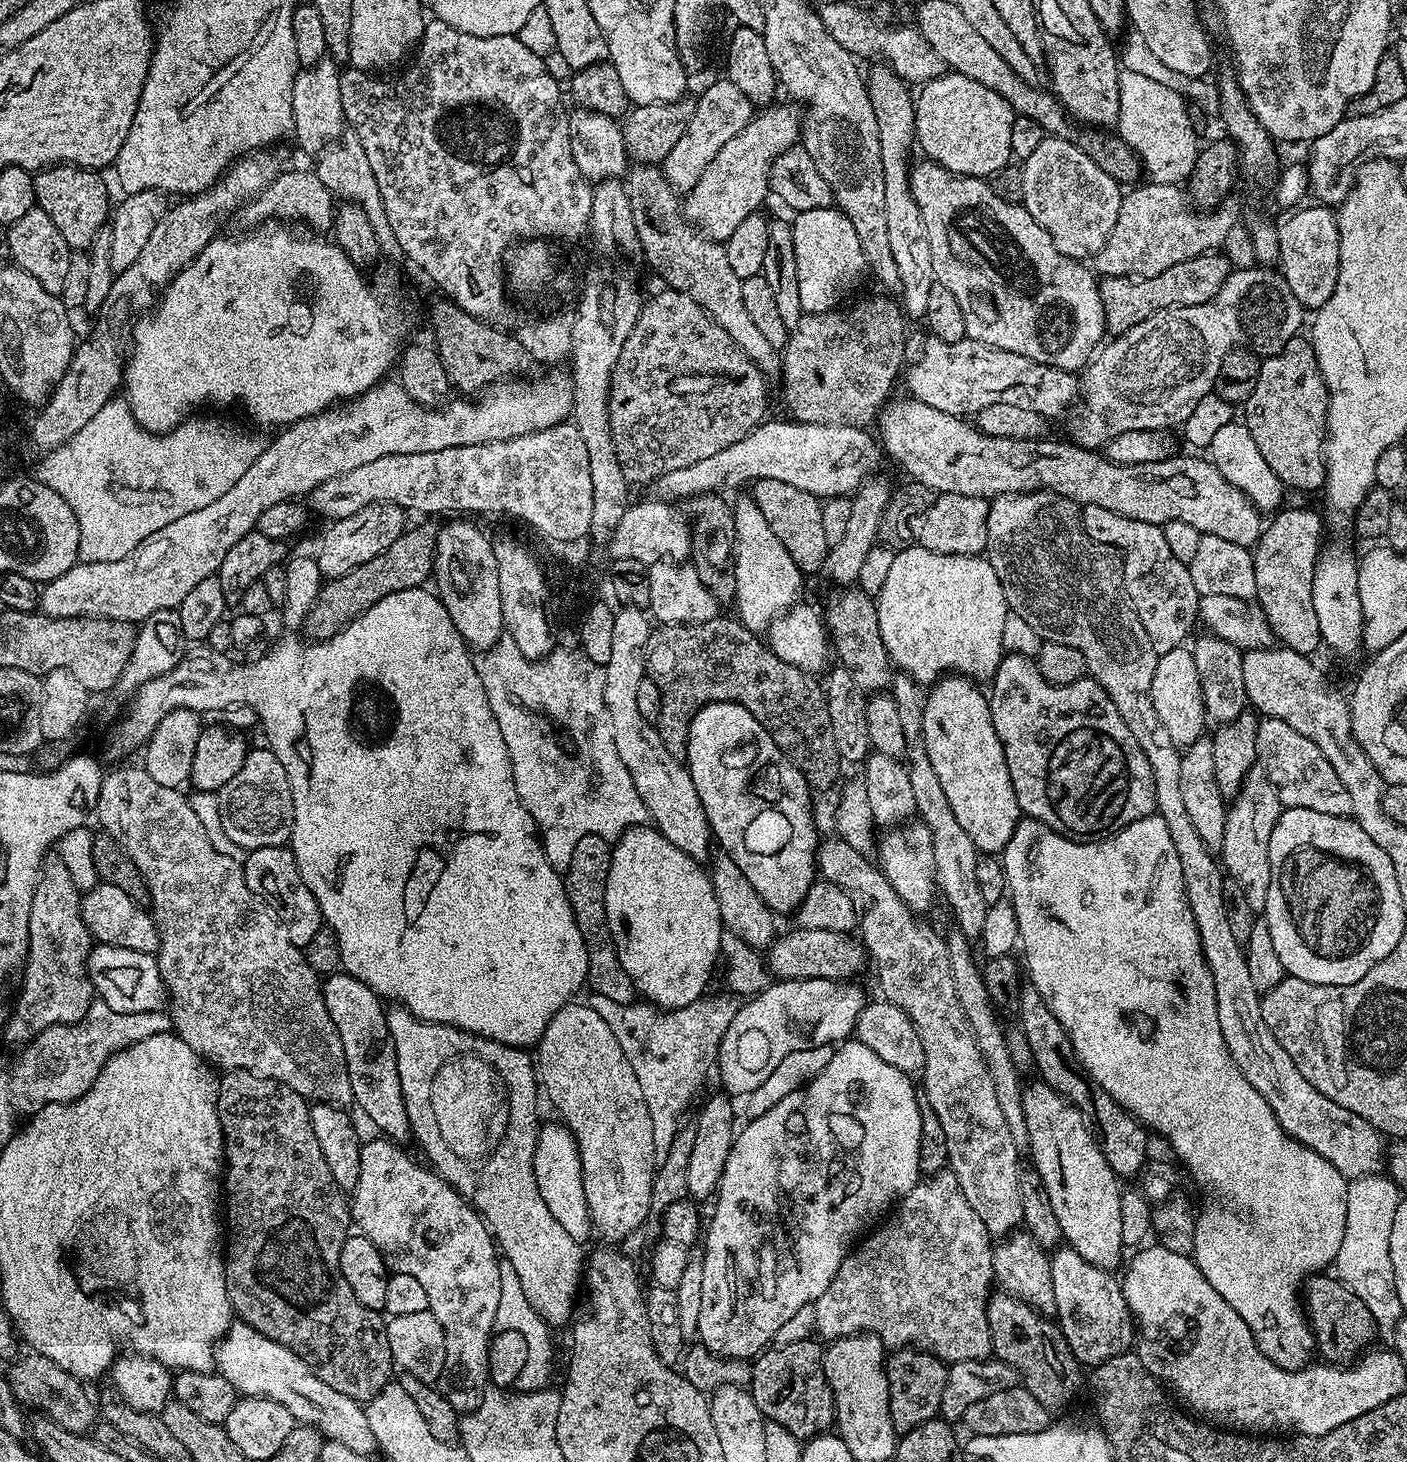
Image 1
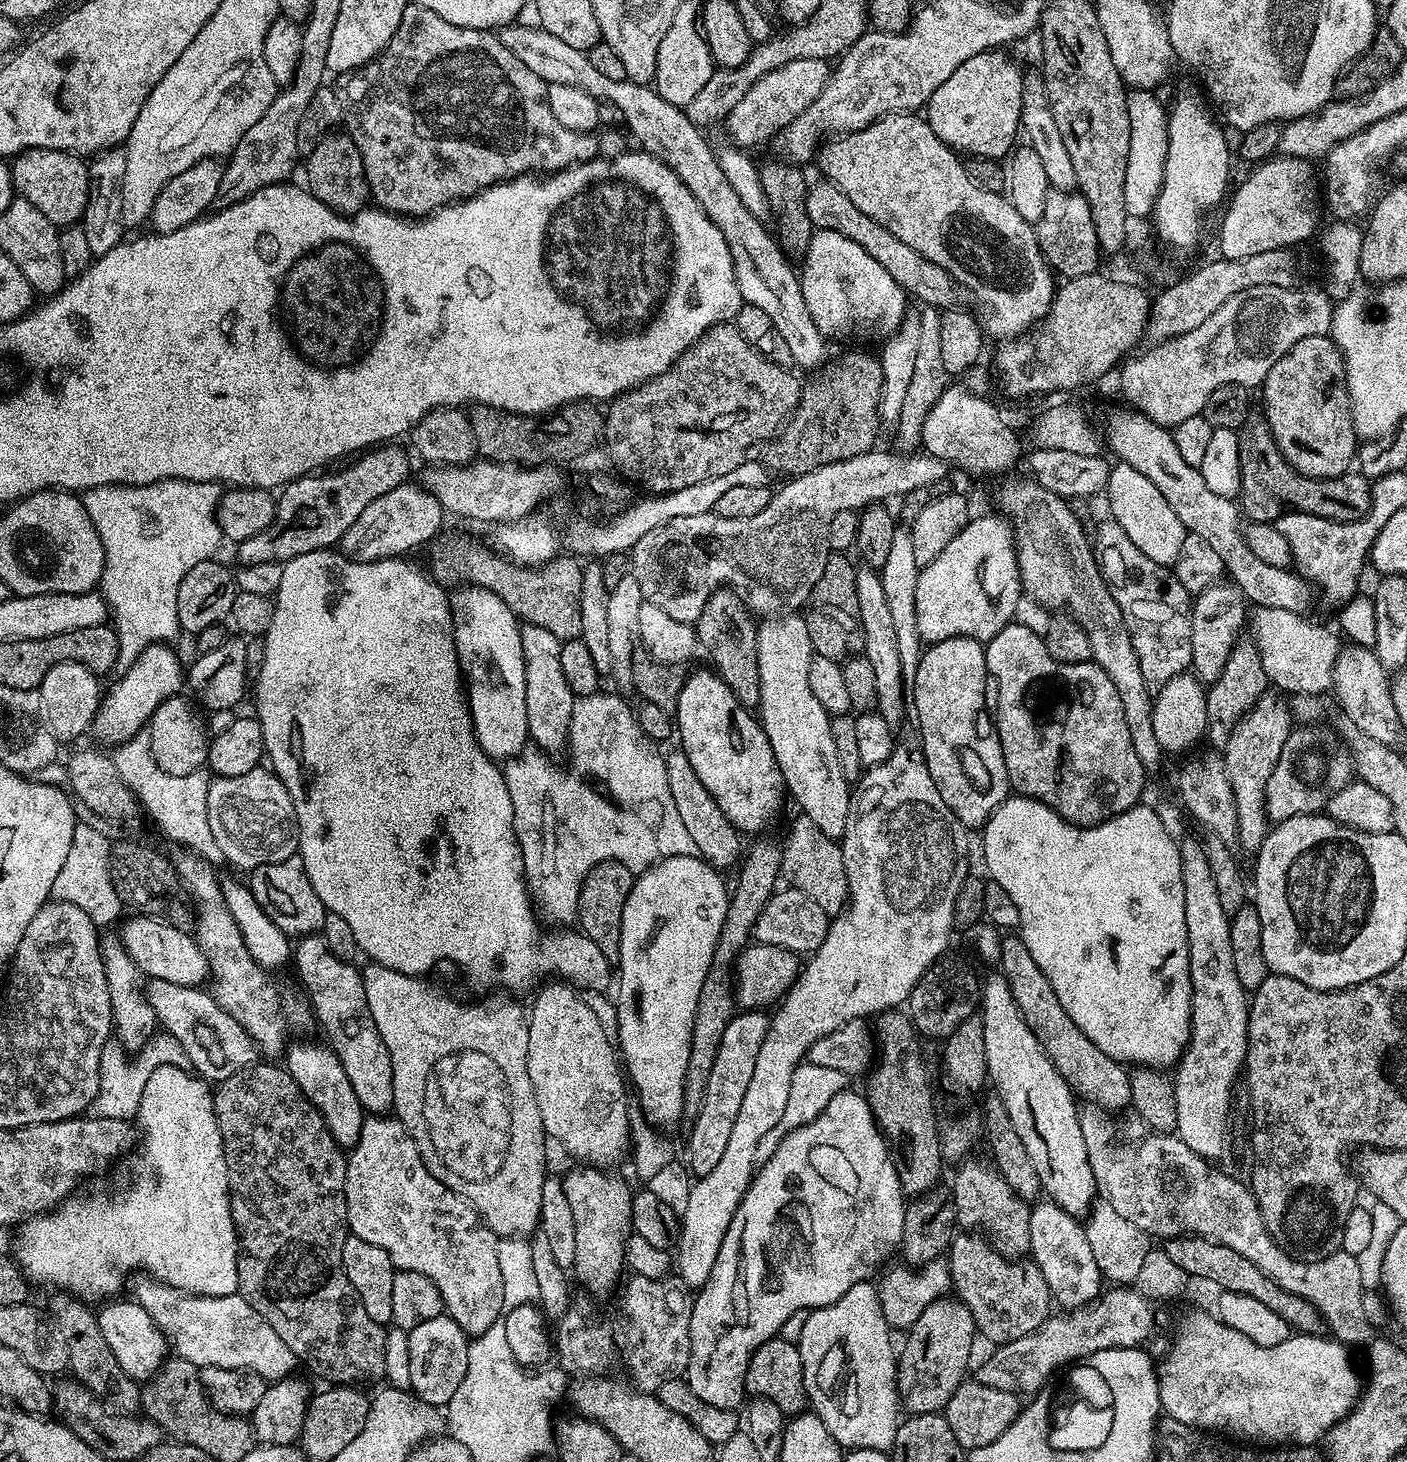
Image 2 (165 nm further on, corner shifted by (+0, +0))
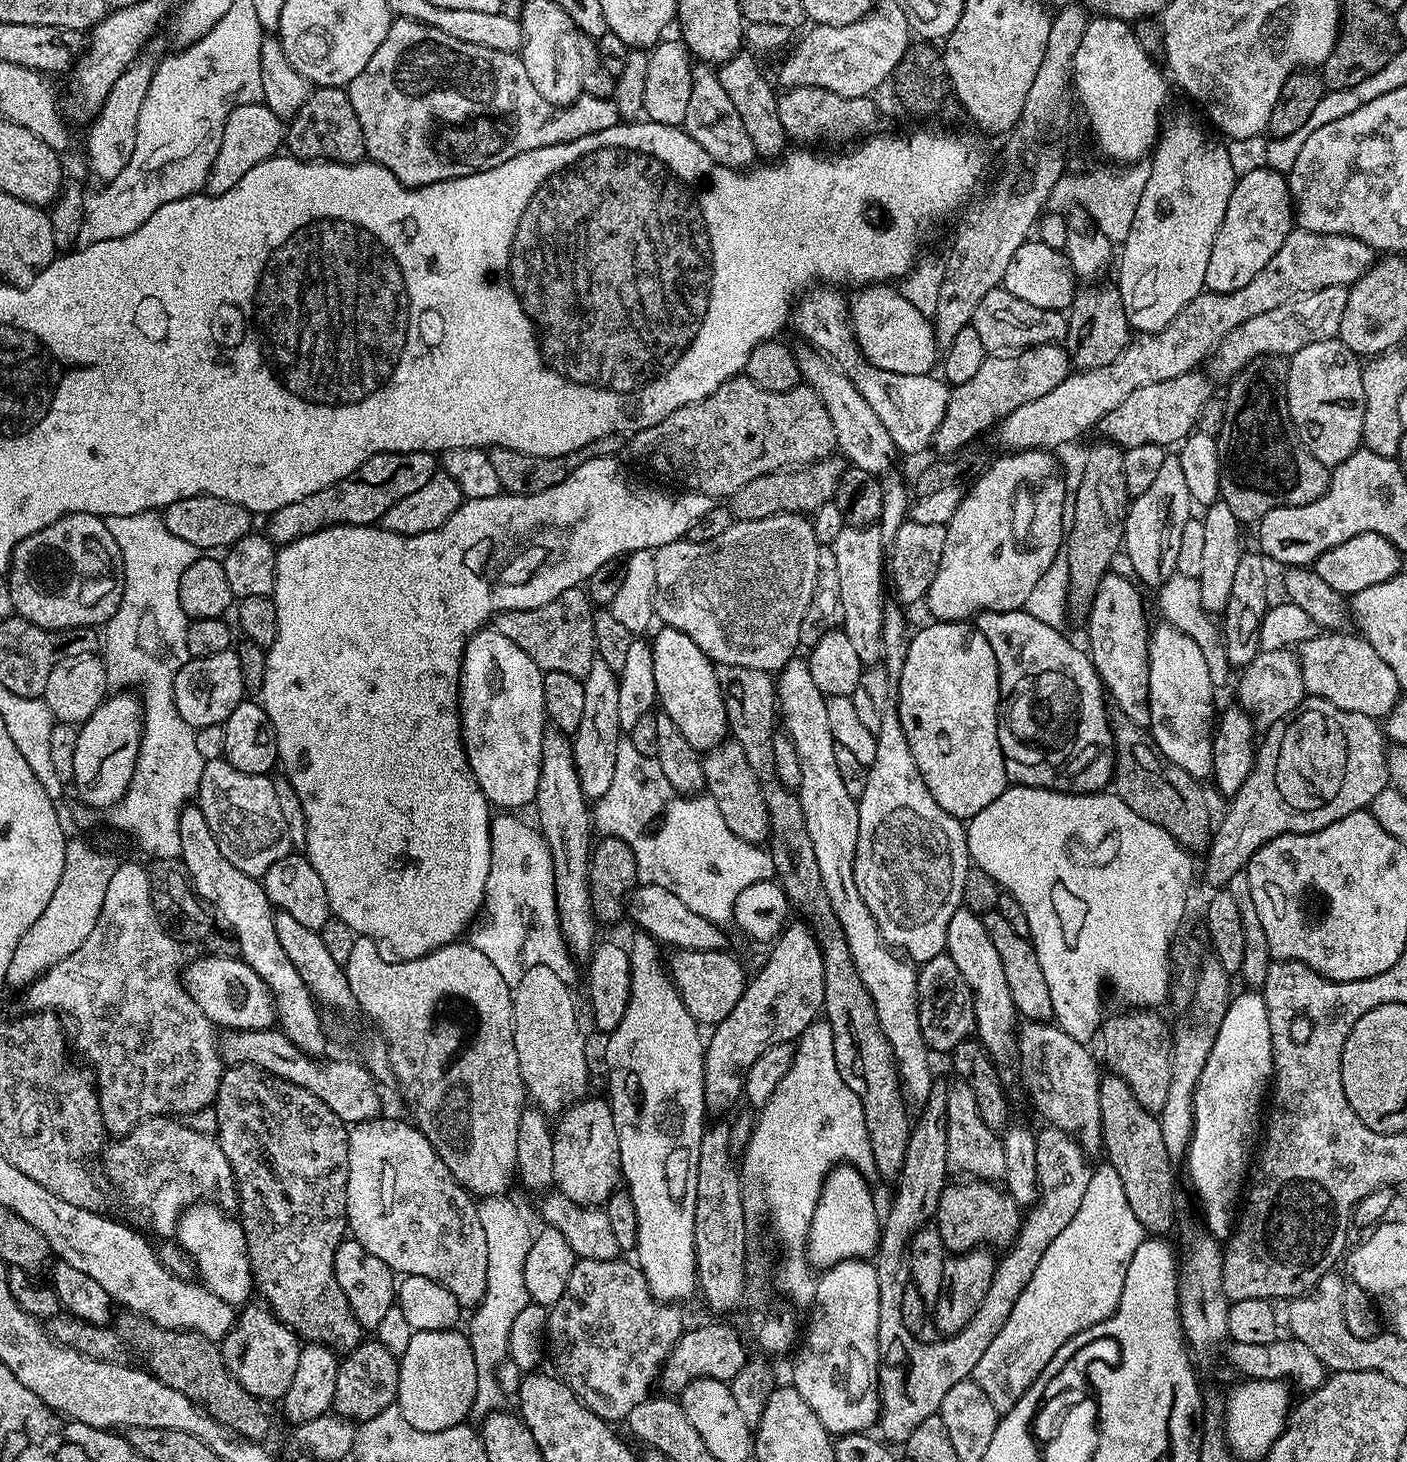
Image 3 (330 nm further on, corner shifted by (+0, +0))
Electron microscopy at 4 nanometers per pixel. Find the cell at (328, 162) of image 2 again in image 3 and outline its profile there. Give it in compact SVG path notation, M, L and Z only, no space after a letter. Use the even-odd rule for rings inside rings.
M313 87L308 93L306 102L298 110L296 117L286 128L286 148L291 155L309 162L327 162L330 164L359 164L365 159L362 126L358 126L358 118L354 106L350 106L350 98L344 88Z

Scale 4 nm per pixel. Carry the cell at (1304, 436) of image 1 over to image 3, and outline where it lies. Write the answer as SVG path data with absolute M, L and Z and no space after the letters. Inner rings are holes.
M1333 338L1302 346L1290 357L1287 365L1286 416L1299 443L1311 456L1318 458L1318 462L1339 466L1362 444L1364 391L1361 357L1351 352L1339 338Z

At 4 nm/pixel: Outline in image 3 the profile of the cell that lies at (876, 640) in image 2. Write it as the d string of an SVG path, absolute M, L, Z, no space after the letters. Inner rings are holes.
M846 526L830 546L834 562L838 562L838 594L844 607L842 630L858 653L860 663L876 666L884 659L882 622L884 621L883 586L886 580L886 537L879 527L854 528Z

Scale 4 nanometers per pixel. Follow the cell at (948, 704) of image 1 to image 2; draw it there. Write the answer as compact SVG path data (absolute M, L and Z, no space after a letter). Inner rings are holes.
M951 636L945 640L929 643L923 649L918 670L910 681L910 704L916 707L916 724L920 727L919 747L924 754L924 761L942 794L942 802L958 818L965 829L983 829L984 823L991 818L1000 803L1008 799L1008 775L1006 762L1002 758L1002 746L996 733L993 717L984 709L984 691L989 691L990 677L986 658L985 645L969 636Z

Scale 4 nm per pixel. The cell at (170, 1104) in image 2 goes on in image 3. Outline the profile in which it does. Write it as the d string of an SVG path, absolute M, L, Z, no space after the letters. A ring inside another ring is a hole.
M215 1203L196 1204L180 1213L180 1222L174 1229L174 1240L186 1253L197 1273L201 1272L202 1283L222 1302L233 1306L249 1303L254 1294L252 1272L248 1269L248 1247L244 1237L244 1227L237 1219L227 1216Z

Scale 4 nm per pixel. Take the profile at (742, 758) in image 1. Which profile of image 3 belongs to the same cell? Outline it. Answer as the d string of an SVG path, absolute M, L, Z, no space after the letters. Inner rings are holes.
M667 626L659 630L661 632L651 641L657 701L662 705L663 715L670 717L674 726L682 730L686 742L690 742L697 752L707 754L724 743L729 735L728 715L717 665L708 659L696 643L686 638L682 630Z

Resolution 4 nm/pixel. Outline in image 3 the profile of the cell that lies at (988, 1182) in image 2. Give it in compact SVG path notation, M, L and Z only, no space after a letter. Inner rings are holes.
M956 1082L953 1088L947 1089L946 1112L944 1123L948 1130L948 1167L953 1173L965 1172L968 1178L989 1182L1003 1181L1006 1174L1006 1158L1003 1139L986 1122L982 1122L982 1114L978 1110L978 1102L974 1102L974 1090L963 1082Z

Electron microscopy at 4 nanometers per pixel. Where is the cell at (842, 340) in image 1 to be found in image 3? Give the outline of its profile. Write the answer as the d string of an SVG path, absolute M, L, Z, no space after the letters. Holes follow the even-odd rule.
M833 454L795 470L761 474L758 478L746 482L746 486L742 486L731 496L730 511L736 520L760 520L763 516L772 516L775 512L809 513L837 495L836 487L845 467L845 461L839 455Z

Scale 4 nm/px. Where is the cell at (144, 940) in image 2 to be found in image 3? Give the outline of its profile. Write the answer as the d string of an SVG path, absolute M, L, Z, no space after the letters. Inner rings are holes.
M204 954L182 972L184 988L198 1002L198 1010L206 1014L213 1025L228 1030L262 1030L276 1024L276 1007L267 986L250 970L246 961L235 955Z

